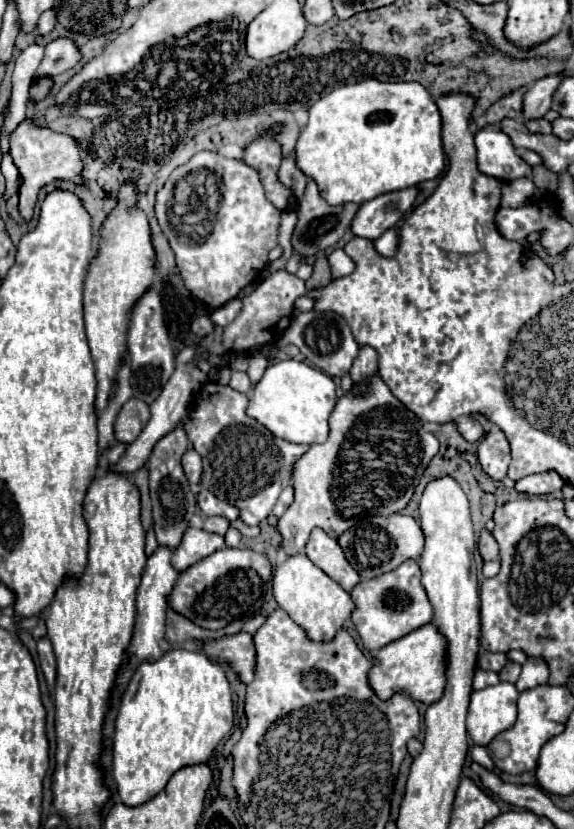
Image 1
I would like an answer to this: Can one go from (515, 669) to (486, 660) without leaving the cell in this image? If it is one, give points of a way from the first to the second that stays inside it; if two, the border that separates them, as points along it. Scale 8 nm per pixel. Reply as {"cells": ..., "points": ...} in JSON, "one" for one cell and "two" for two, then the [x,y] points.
{"cells":"two","points":[[498,675],[499,672],[501,672],[501,670],[503,670],[503,668],[508,664],[508,661]]}

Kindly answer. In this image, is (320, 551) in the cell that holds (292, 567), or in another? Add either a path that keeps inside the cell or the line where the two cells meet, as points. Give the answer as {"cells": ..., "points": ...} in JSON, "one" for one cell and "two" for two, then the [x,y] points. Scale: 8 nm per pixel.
{"cells":"two","points":[[304,553],[315,566],[321,568],[327,576],[333,578],[335,582],[338,582],[347,592],[351,593]]}

